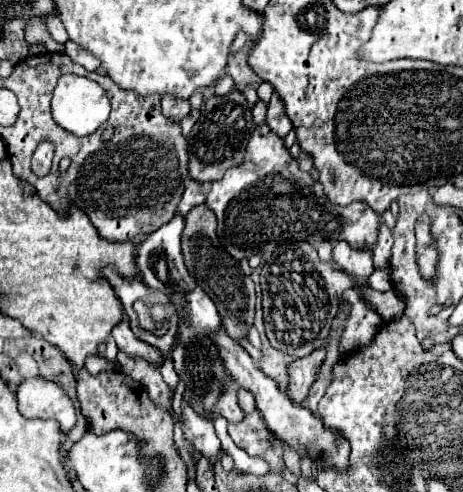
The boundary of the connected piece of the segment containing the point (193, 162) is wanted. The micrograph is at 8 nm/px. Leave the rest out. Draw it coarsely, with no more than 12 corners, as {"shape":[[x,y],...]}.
{"shape":[[240,90],[206,100],[188,136],[190,176],[242,162],[252,108]]}

